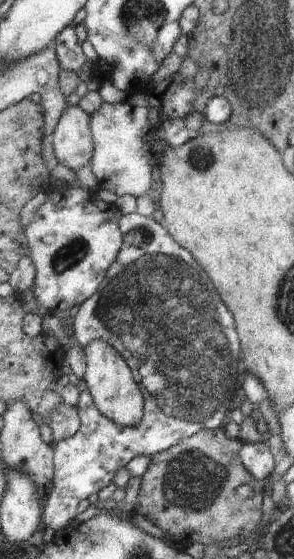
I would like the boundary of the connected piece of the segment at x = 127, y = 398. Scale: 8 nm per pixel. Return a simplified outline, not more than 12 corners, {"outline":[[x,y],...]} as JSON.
{"outline":[[110,344],[84,351],[85,384],[97,410],[137,426],[145,402],[138,378]]}

